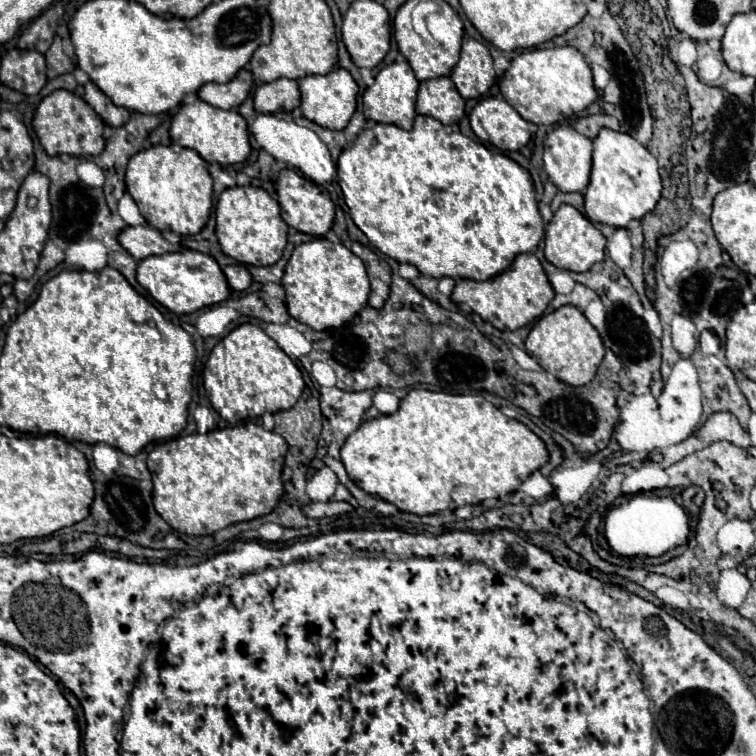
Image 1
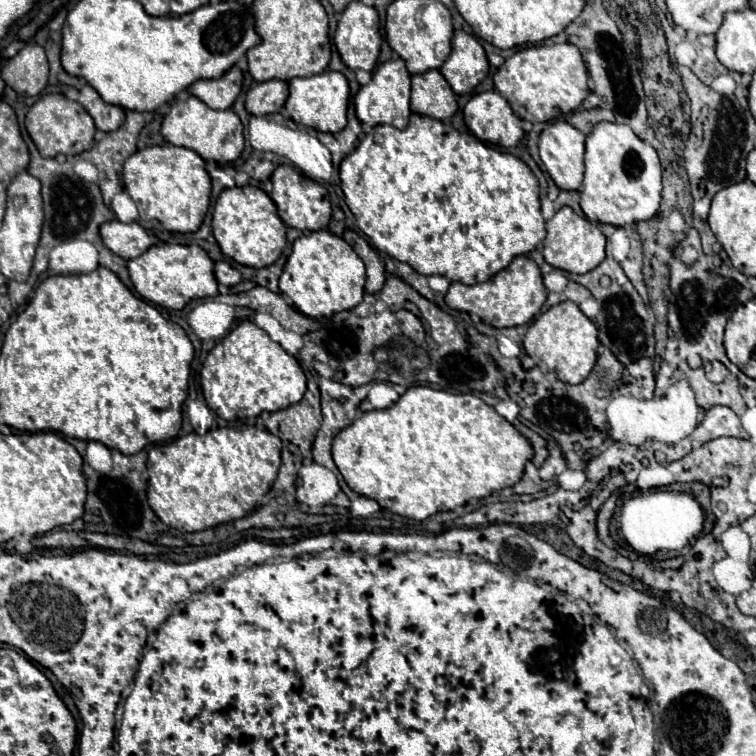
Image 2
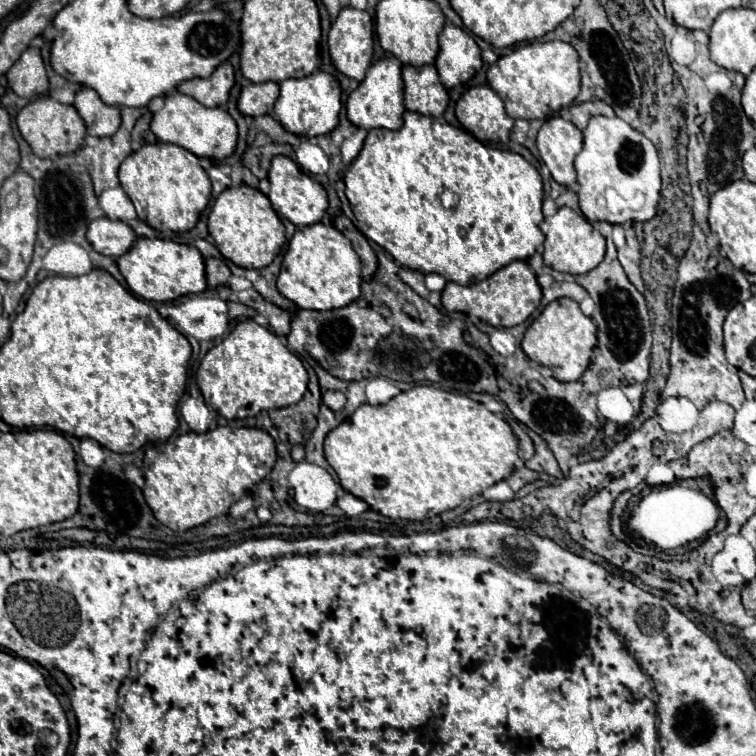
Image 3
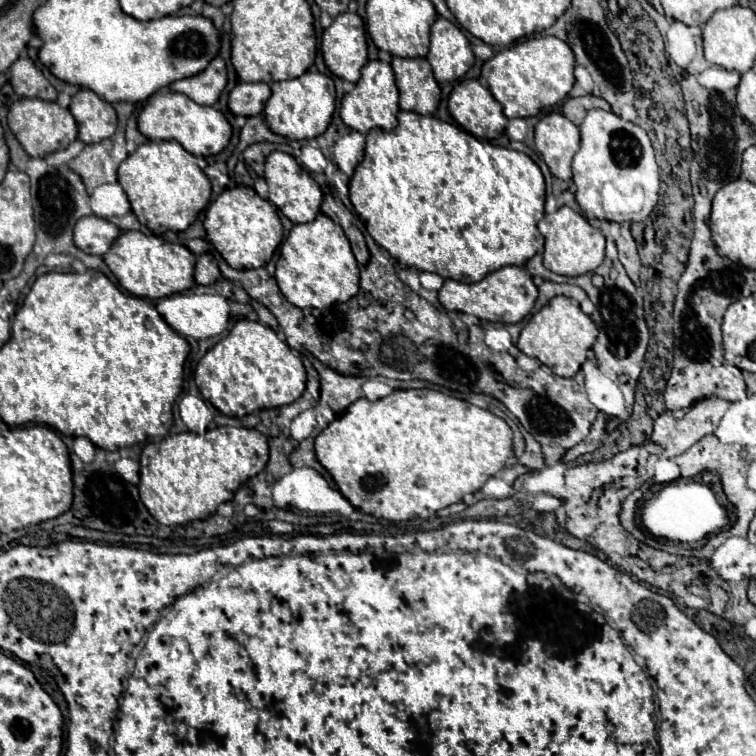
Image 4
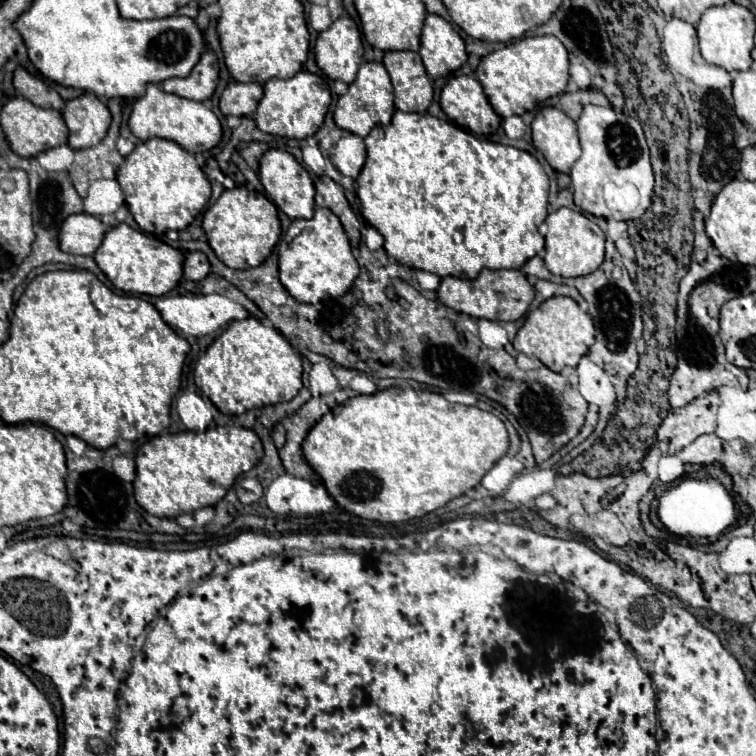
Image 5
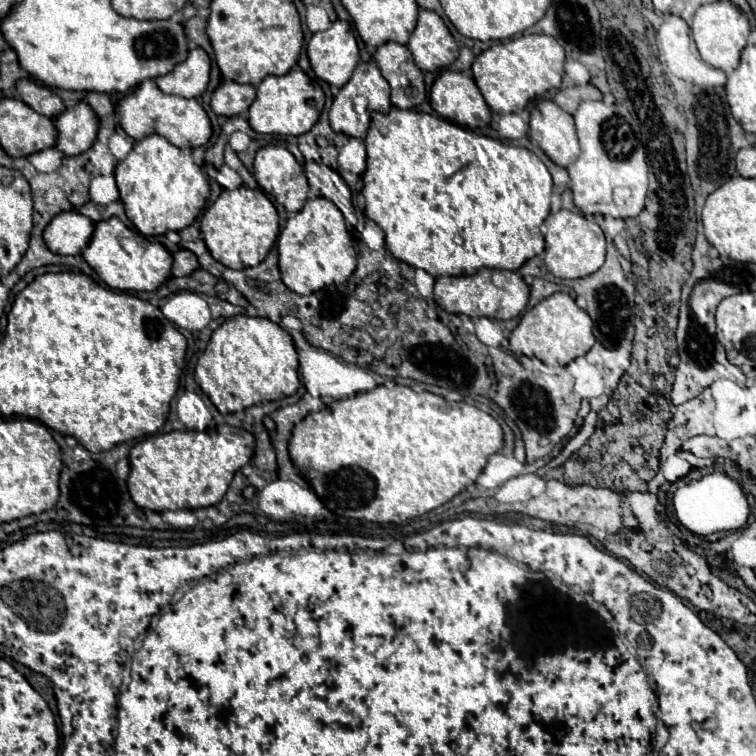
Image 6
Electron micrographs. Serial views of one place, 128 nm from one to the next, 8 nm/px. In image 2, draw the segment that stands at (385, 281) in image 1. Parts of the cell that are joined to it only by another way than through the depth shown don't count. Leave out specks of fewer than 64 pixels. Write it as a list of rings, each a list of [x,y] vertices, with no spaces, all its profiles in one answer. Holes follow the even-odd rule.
[[[346,230],[342,238],[354,248],[354,252],[366,264],[366,292],[378,292],[384,286],[384,260],[380,252],[354,230]]]

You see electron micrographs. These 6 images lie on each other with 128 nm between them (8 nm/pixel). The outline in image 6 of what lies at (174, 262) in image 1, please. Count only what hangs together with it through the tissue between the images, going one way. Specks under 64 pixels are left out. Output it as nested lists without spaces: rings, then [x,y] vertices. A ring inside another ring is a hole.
[[[116,216],[94,224],[94,232],[86,244],[86,250],[82,250],[82,258],[110,288],[134,292],[156,290],[164,284],[164,280],[168,280],[172,266],[172,254],[162,244],[150,242],[142,234],[126,228]]]

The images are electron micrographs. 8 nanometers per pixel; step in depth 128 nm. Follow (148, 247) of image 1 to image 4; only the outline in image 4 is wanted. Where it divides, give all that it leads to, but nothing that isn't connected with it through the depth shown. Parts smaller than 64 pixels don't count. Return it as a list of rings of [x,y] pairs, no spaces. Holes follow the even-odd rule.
[[[86,216],[86,218],[80,218],[74,226],[74,244],[86,252],[86,254],[96,254],[96,256],[102,256],[108,252],[112,240],[120,234],[120,230],[100,218],[100,216]]]

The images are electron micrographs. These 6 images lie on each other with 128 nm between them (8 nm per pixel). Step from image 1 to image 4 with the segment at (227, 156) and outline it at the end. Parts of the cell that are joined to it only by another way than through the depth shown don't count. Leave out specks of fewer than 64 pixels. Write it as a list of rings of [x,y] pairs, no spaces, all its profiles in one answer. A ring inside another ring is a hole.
[[[166,88],[154,92],[146,100],[138,114],[138,130],[150,140],[176,140],[194,156],[210,156],[222,152],[232,136],[232,126],[220,110],[212,106],[200,106],[188,96],[170,92]]]

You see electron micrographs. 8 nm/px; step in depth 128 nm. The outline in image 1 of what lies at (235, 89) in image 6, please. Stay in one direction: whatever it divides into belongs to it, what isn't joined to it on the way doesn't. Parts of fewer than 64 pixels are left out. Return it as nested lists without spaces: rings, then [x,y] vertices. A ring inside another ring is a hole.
[[[280,78],[268,84],[260,84],[254,92],[254,110],[262,114],[292,112],[300,106],[300,90],[296,80]]]

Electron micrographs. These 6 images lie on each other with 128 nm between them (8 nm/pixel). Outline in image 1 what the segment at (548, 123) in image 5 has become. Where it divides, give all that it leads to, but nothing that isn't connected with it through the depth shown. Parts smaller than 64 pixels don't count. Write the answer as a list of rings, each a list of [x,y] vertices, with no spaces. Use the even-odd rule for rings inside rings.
[[[560,124],[544,140],[544,170],[560,192],[580,192],[588,186],[592,166],[592,142],[572,126]]]

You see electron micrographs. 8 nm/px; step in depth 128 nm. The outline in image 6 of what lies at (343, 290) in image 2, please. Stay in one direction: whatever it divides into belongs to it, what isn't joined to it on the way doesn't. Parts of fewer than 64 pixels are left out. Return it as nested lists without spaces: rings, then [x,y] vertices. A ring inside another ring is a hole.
[[[308,198],[304,208],[300,212],[294,212],[288,216],[286,228],[278,236],[278,254],[280,254],[280,274],[282,282],[298,294],[312,294],[318,292],[324,286],[330,284],[342,284],[348,280],[348,276],[356,270],[356,250],[352,244],[352,238],[346,230],[346,222],[342,212],[326,198]]]

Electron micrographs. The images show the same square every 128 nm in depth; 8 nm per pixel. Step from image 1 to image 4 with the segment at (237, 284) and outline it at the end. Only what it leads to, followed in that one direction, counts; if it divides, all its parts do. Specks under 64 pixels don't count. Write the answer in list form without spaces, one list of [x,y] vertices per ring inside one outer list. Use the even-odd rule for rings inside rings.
[[[202,254],[196,258],[196,270],[194,280],[196,284],[214,284],[220,278],[220,270],[216,260],[210,254]]]

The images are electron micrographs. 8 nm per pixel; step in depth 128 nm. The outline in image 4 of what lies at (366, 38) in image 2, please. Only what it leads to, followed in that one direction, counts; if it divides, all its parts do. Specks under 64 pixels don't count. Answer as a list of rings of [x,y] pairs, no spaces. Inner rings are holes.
[[[342,12],[338,18],[334,18],[330,28],[326,28],[322,34],[322,56],[324,56],[324,64],[328,66],[328,70],[334,76],[348,80],[348,82],[358,82],[360,70],[368,60],[366,30],[364,30],[364,22],[358,14]]]

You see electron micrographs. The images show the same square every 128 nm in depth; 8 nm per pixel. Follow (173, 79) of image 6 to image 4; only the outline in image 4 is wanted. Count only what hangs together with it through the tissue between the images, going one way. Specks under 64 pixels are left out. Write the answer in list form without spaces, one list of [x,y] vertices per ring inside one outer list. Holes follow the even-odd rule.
[[[216,56],[200,74],[176,80],[168,88],[172,92],[186,94],[188,98],[196,100],[196,104],[212,106],[218,100],[224,86],[226,86],[226,64],[220,56]]]

